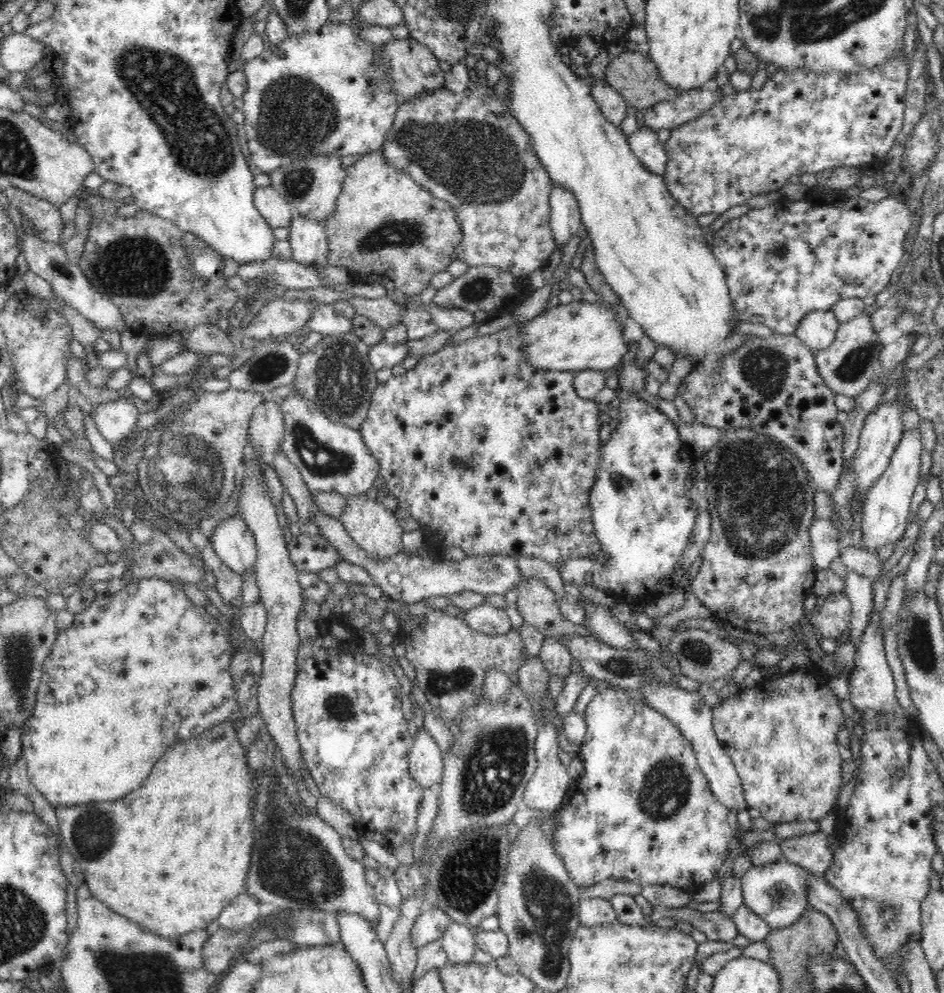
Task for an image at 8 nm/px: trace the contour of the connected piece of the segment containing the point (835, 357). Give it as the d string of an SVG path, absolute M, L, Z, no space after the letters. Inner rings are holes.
M860 313L848 322L839 323L835 333L835 340L827 350L814 352L816 368L820 371L820 377L834 394L845 394L857 397L869 387L873 380L874 367L880 365L883 359L883 347L878 340L877 330L870 323L870 315Z

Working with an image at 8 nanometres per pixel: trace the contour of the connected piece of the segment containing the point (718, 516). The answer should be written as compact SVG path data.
M747 428L727 431L721 436L716 446L709 450L706 457L707 487L705 488L705 495L711 516L711 537L708 538L707 546L704 546L700 571L691 582L693 592L700 599L702 605L710 609L714 618L722 622L726 621L738 630L742 629L770 636L793 629L804 615L804 605L811 599L812 585L815 582L816 566L812 555L811 536L808 532L808 528L814 520L814 489L810 485L809 472L804 467L804 463L788 447L784 447L778 441L774 441L762 433Z

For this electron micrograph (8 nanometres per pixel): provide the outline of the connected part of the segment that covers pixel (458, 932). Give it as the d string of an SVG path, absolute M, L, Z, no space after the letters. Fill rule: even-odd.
M452 922L441 938L443 949L447 952L449 963L460 964L472 962L476 942L470 927Z

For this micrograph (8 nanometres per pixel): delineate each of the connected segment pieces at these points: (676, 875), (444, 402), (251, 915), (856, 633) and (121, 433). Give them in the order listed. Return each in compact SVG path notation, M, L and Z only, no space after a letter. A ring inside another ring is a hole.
M602 684L594 699L587 705L584 722L586 722L588 730L586 730L582 744L579 745L578 754L582 760L585 774L573 782L570 787L571 793L564 798L561 808L555 812L555 816L558 817L556 820L557 832L553 835L554 840L552 840L555 851L564 861L572 882L575 882L581 890L592 884L598 884L602 880L608 880L608 878L637 882L642 887L651 884L669 884L683 888L692 897L703 885L717 876L716 873L728 853L728 844L735 838L735 832L728 822L729 808L712 792L710 783L698 764L692 743L682 735L682 731L668 717L660 714L656 709L630 698L630 694L627 694L627 690L622 687L609 684Z
M522 326L498 330L492 334L470 338L468 341L455 345L445 345L435 354L428 354L418 360L413 369L403 375L393 376L380 383L372 392L368 414L358 432L362 441L368 445L368 452L376 458L380 467L378 482L389 488L390 493L398 500L398 506L410 513L420 526L424 526L427 546L436 550L436 555L444 555L442 550L450 547L461 548L466 556L503 555L513 557L534 557L544 561L558 570L570 558L590 557L595 559L601 552L601 545L594 533L592 507L590 506L590 490L596 482L596 470L600 468L600 428L598 420L598 403L580 398L574 389L575 372L553 371L532 367L522 353Z
M250 893L239 894L217 918L220 929L239 931L260 920L260 901Z
M848 571L845 576L843 592L852 602L852 623L850 624L849 639L858 648L864 630L867 630L872 612L874 612L874 580L855 572Z
M119 396L117 400L92 406L90 415L95 420L98 430L110 444L122 444L132 439L138 426L138 415L141 413L131 398Z

